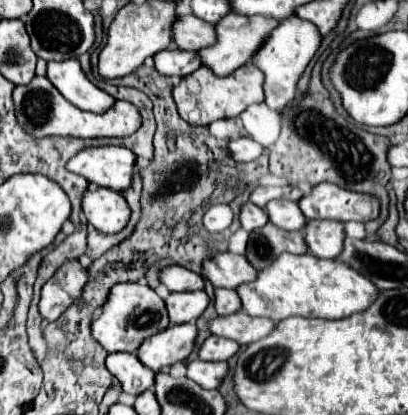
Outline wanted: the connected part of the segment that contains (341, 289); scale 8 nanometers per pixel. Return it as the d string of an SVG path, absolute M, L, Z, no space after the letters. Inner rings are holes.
M310 252L304 256L280 254L272 266L258 272L258 278L250 284L242 284L238 290L242 298L242 310L250 316L264 316L270 320L284 320L290 316L304 318L346 318L354 312L364 312L374 300L378 290L372 286L372 280L364 278L360 272L344 266L336 260L320 260Z

